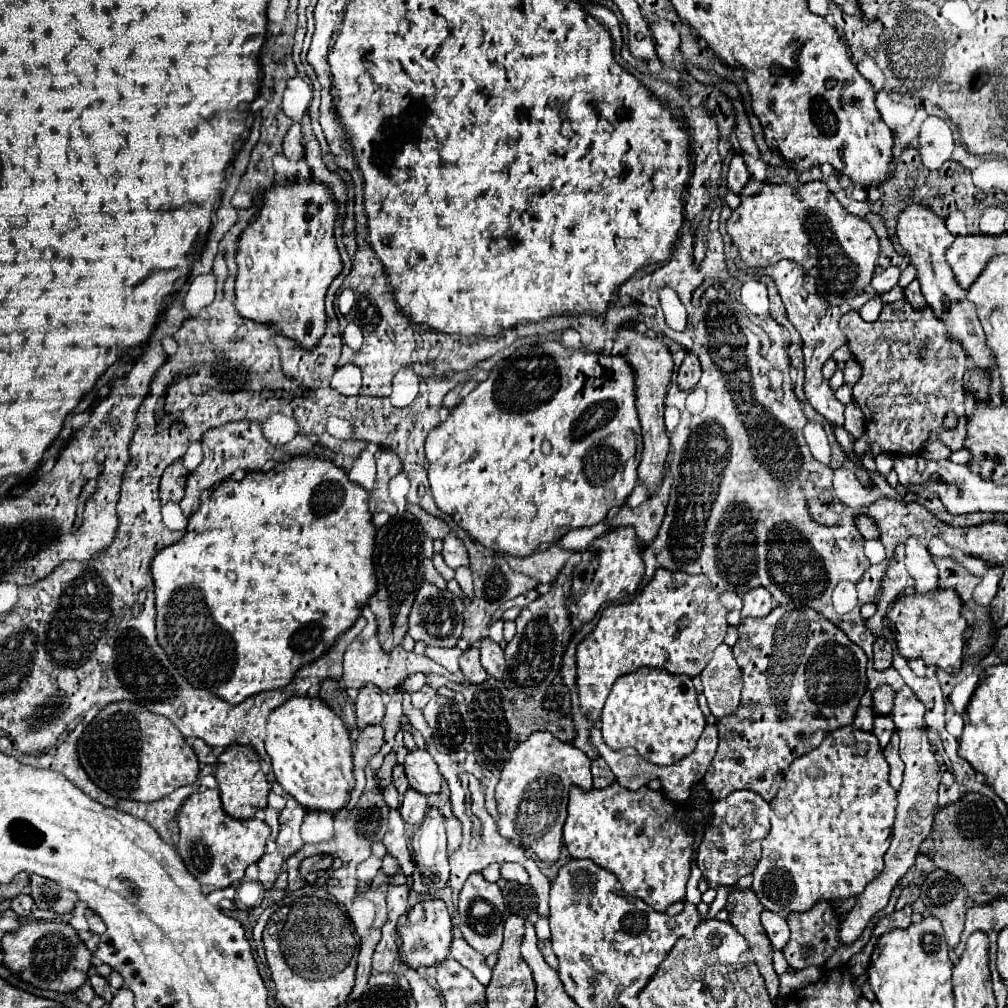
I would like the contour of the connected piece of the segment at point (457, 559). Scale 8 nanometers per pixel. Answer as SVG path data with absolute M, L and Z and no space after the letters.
M448 534L444 538L444 550L442 550L442 556L446 560L446 564L450 568L458 568L458 566L466 566L468 564L468 552L466 552L466 546L460 538L456 538L454 534Z

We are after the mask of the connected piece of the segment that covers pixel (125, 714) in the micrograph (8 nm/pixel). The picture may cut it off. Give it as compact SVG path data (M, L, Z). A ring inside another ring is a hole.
M112 702L86 726L78 740L80 764L90 780L116 798L154 802L180 786L194 784L198 758L188 740L166 718L134 702Z

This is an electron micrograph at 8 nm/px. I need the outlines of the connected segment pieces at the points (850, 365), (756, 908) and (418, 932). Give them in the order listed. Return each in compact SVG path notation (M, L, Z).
M852 358L852 360L848 360L848 362L846 362L846 368L844 368L844 382L846 382L846 384L850 384L850 386L854 386L854 384L858 382L860 374L862 374L860 364L858 364L854 358Z
M732 886L728 902L726 902L726 910L728 910L728 922L746 938L746 942L750 946L750 950L756 958L756 966L766 980L768 994L772 998L776 998L778 996L778 974L772 968L774 950L760 924L760 914L762 914L764 906L754 896L752 888L740 890L740 888Z
M426 900L416 904L408 912L408 924L414 924L414 934L410 934L410 928L400 928L402 946L400 956L404 958L408 968L418 970L420 966L436 966L450 954L450 942L452 942L452 918L448 914L448 908L442 900Z

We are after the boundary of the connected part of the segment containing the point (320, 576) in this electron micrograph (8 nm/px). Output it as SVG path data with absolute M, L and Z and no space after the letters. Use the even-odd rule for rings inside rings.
M296 456L290 462L276 464L270 472L248 472L242 480L226 480L210 492L210 496L200 504L200 508L190 516L188 530L184 538L162 552L152 562L152 576L156 584L156 630L158 642L170 656L178 672L194 686L204 688L220 696L230 704L240 704L246 698L264 692L276 690L290 684L296 670L304 664L318 660L336 638L346 632L362 614L362 608L368 604L368 598L378 590L374 576L374 536L376 528L372 524L370 512L370 494L358 484L352 484L344 468L334 466L330 460Z

